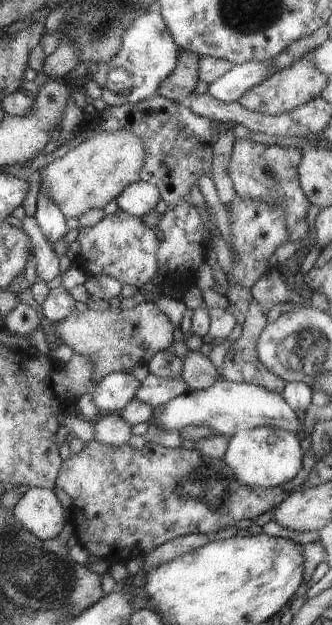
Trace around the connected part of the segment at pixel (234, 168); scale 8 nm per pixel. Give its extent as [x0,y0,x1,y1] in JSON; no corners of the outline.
[226,135,309,242]

